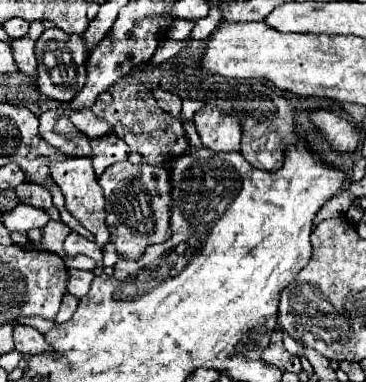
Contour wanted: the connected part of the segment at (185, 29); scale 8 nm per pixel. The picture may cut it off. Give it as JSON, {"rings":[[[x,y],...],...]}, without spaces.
{"rings":[[[177,19],[168,30],[168,38],[176,41],[186,39],[191,33],[195,22],[186,19]]]}

